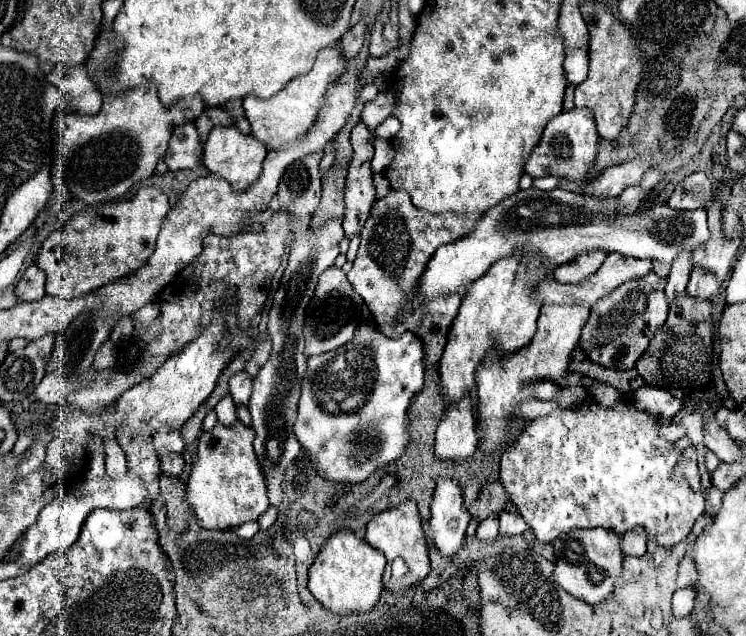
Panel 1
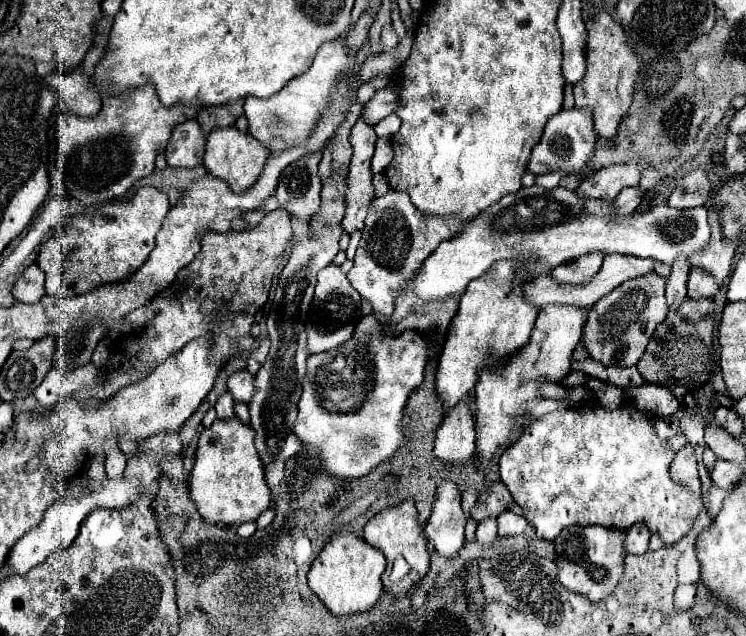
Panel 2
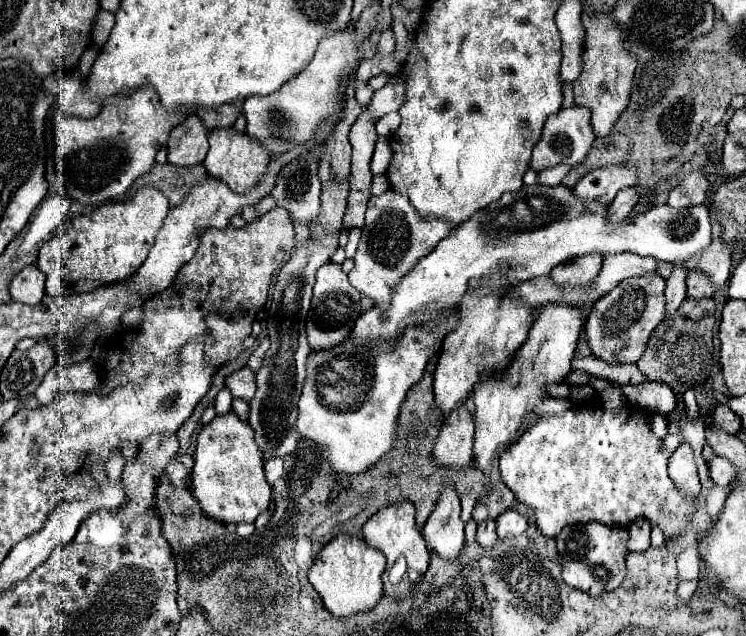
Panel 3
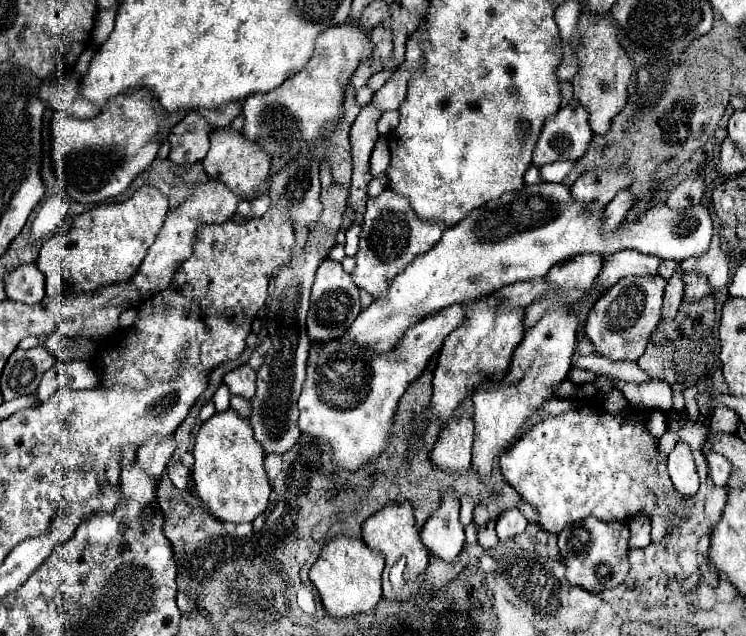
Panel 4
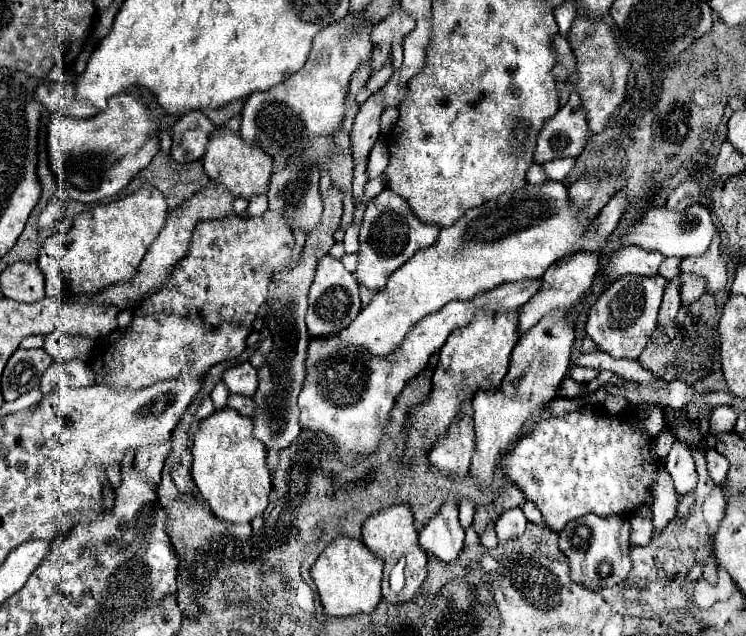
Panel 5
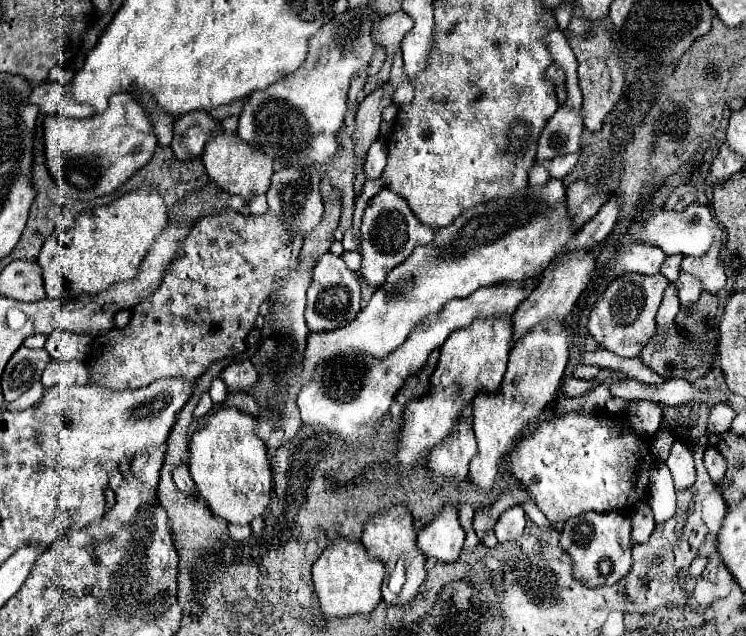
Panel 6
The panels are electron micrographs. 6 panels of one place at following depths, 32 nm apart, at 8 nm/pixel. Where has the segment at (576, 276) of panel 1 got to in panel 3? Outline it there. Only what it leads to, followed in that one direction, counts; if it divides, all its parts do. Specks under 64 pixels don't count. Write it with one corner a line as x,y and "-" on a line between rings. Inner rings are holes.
588,254
588,256
576,258
576,260
570,260
568,264
558,264
556,268
552,268
550,278
558,286
582,288
594,280
594,276
600,272
600,268
602,268
602,256

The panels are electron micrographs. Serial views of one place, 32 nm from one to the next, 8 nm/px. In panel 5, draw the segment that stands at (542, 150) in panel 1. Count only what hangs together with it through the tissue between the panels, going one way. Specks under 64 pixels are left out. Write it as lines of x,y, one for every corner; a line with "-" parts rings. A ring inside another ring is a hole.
572,90
568,104
546,120
538,136
534,162
544,164
556,158
578,158
586,148
588,136
586,112
580,104
580,96

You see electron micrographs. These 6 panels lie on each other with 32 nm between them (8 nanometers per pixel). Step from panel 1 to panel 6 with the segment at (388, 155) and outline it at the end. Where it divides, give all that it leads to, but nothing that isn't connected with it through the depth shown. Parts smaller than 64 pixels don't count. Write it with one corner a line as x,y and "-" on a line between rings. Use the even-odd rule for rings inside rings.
376,140
372,148
368,150
368,156
364,160
364,174
366,178
380,178
384,166
386,166
386,144
384,140

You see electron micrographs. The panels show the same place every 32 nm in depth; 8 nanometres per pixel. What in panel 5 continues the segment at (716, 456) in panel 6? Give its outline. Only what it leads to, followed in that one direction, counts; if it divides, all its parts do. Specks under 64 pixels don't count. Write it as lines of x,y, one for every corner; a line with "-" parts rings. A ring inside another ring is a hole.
708,450
706,452
706,464
708,464
708,472
710,472
710,478
714,480
714,484
722,486
726,482
726,476
728,476
728,460
718,454
716,450

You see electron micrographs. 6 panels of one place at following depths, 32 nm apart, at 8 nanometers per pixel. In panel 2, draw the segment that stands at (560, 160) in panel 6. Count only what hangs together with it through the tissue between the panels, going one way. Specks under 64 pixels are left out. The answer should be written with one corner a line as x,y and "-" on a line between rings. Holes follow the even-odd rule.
548,172
548,174
542,174
536,178
536,186
544,186
544,188
556,188
558,182
560,182
562,174
560,172

